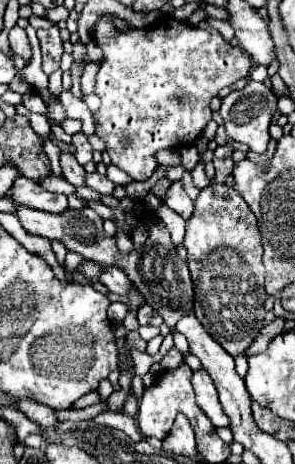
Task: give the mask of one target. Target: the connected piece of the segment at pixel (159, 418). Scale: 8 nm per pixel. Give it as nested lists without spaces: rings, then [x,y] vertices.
[[[182,364],[174,370],[164,370],[156,376],[154,384],[144,388],[144,396],[140,400],[140,412],[138,412],[138,428],[140,432],[148,438],[148,436],[154,436],[154,438],[164,438],[172,424],[174,424],[174,418],[178,412],[186,412],[186,408],[192,404],[194,406],[194,390],[192,390],[192,370],[188,364]]]

